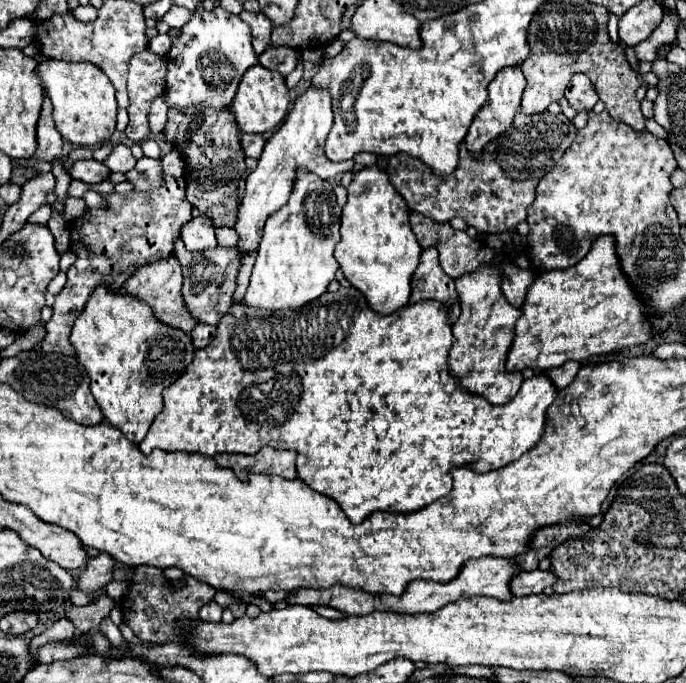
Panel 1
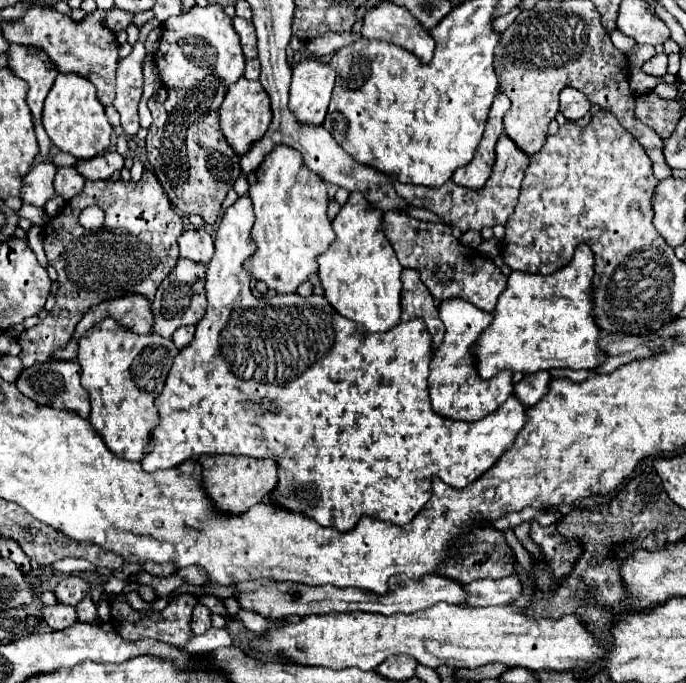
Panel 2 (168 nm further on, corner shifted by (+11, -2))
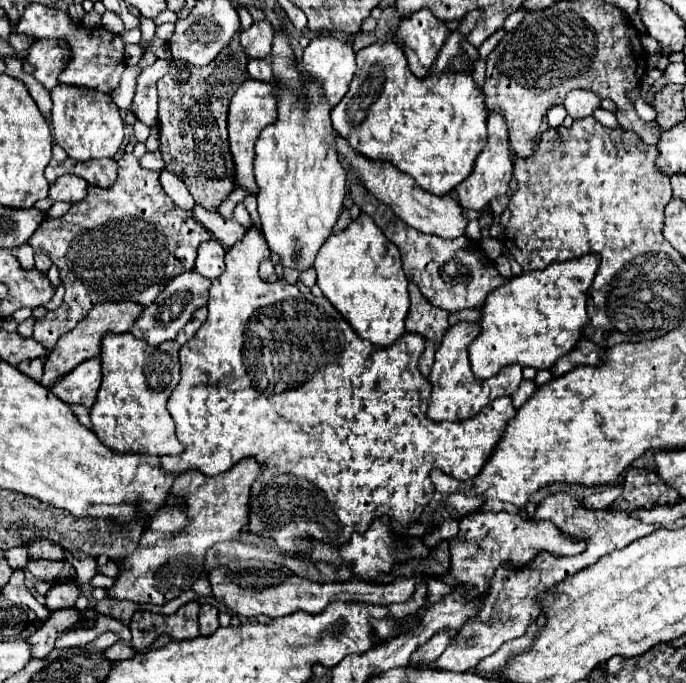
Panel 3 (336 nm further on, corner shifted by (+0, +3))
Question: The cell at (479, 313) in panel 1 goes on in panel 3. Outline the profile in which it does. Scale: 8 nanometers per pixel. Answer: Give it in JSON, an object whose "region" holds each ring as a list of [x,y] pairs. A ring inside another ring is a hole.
{"region":[[[457,322],[455,326],[451,326],[447,330],[439,350],[435,352],[435,362],[433,362],[431,374],[429,374],[429,382],[433,386],[431,398],[429,398],[429,410],[427,410],[429,420],[443,422],[443,420],[465,420],[465,418],[471,418],[481,408],[491,404],[495,398],[511,396],[519,388],[519,382],[523,380],[519,366],[505,366],[489,380],[477,380],[473,376],[471,366],[469,366],[467,348],[473,342],[473,338],[477,336],[477,332],[479,332],[479,322],[473,322],[473,324]]]}

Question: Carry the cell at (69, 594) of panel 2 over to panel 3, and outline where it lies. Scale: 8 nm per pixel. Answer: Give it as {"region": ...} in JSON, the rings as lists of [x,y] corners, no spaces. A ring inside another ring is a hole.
{"region":[[[63,582],[63,584],[53,584],[49,592],[45,594],[45,608],[55,612],[55,610],[65,610],[73,608],[77,596],[81,596],[81,590],[75,582]]]}

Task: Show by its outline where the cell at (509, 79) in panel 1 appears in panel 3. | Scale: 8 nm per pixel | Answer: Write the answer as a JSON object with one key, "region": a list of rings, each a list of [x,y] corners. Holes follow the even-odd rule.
{"region":[[[489,114],[487,118],[487,146],[483,148],[483,152],[479,154],[475,168],[473,168],[473,176],[467,178],[463,184],[459,184],[459,188],[455,188],[455,196],[459,200],[459,204],[467,210],[477,210],[481,212],[491,198],[501,196],[509,190],[509,182],[513,178],[513,166],[511,166],[511,148],[509,148],[509,140],[507,140],[507,124],[503,120],[503,116],[499,114]]]}

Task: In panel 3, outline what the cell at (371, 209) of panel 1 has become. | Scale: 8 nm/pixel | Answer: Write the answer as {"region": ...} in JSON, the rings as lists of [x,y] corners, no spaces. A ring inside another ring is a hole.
{"region":[[[365,216],[357,218],[343,232],[329,236],[329,240],[317,252],[313,268],[317,270],[317,286],[321,288],[323,296],[333,304],[333,308],[341,314],[341,318],[347,320],[355,332],[359,332],[363,340],[369,340],[379,348],[387,348],[405,334],[403,320],[407,316],[409,304],[407,294],[409,282],[401,268],[401,254],[399,248],[395,248],[395,244],[391,244],[391,240],[385,238],[385,234],[375,226],[371,218]]]}

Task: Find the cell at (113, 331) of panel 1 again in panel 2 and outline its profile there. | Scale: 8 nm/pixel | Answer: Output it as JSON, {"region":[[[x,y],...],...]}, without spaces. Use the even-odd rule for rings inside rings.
{"region":[[[104,317],[100,323],[90,327],[78,339],[76,359],[82,367],[82,387],[88,391],[92,403],[92,413],[88,421],[92,423],[92,427],[98,431],[98,435],[104,439],[104,443],[114,455],[126,461],[140,461],[144,457],[150,439],[150,429],[154,429],[158,423],[158,409],[154,405],[154,399],[156,395],[160,395],[176,355],[178,349],[172,343],[172,339],[160,335],[136,335],[134,331],[126,329],[112,317]]]}

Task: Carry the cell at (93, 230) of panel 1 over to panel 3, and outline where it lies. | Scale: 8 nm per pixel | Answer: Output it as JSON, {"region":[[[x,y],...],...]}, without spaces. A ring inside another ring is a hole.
{"region":[[[125,154],[119,160],[119,178],[113,188],[87,188],[87,198],[79,204],[73,204],[69,212],[61,218],[45,218],[39,226],[39,232],[27,242],[35,252],[45,252],[51,262],[59,268],[59,278],[65,284],[63,304],[55,312],[47,312],[43,318],[35,322],[35,338],[45,344],[45,348],[53,348],[57,340],[81,322],[87,312],[99,302],[135,302],[135,304],[151,304],[167,282],[183,272],[193,270],[197,248],[201,242],[211,240],[211,232],[201,226],[189,210],[175,206],[175,202],[163,192],[159,184],[159,172],[145,170],[139,166],[139,160],[133,154]]]}

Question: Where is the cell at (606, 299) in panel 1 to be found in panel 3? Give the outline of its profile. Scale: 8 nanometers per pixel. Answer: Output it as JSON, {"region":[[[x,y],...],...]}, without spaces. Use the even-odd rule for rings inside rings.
{"region":[[[585,254],[581,258],[573,258],[567,262],[555,262],[539,272],[523,272],[521,276],[513,276],[503,286],[495,288],[483,306],[483,318],[479,322],[479,336],[469,344],[469,362],[475,378],[487,380],[495,376],[507,364],[533,366],[537,370],[551,368],[559,356],[569,354],[575,344],[581,340],[581,330],[587,324],[589,316],[585,312],[587,288],[599,268],[599,256]]]}

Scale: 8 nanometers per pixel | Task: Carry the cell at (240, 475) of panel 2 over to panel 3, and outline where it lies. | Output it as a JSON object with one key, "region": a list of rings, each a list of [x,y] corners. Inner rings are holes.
{"region":[[[241,460],[231,472],[223,472],[223,476],[203,476],[199,472],[179,474],[173,480],[167,504],[149,520],[135,552],[117,562],[119,574],[115,584],[107,588],[107,596],[133,604],[163,606],[189,590],[203,576],[205,552],[217,542],[233,540],[241,534],[243,524],[247,524],[247,492],[255,476],[259,476],[259,464],[255,460]],[[179,498],[185,500],[185,510],[179,508]]]}

